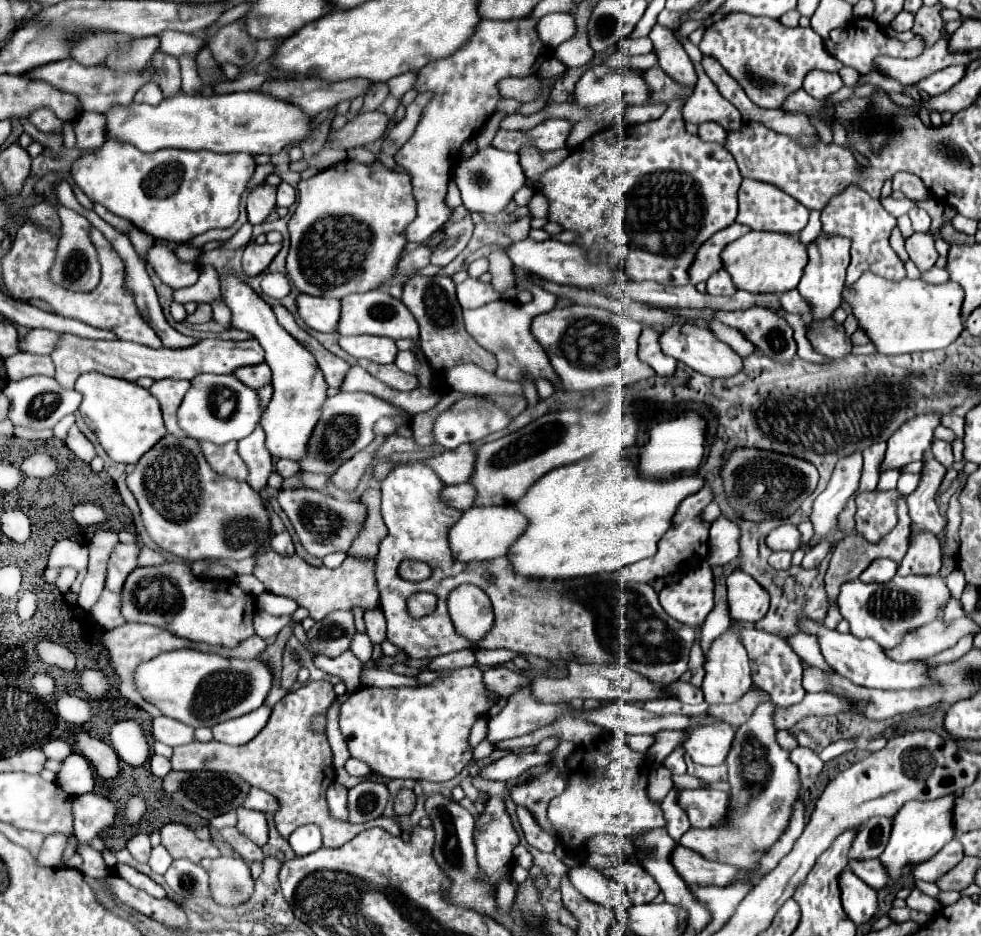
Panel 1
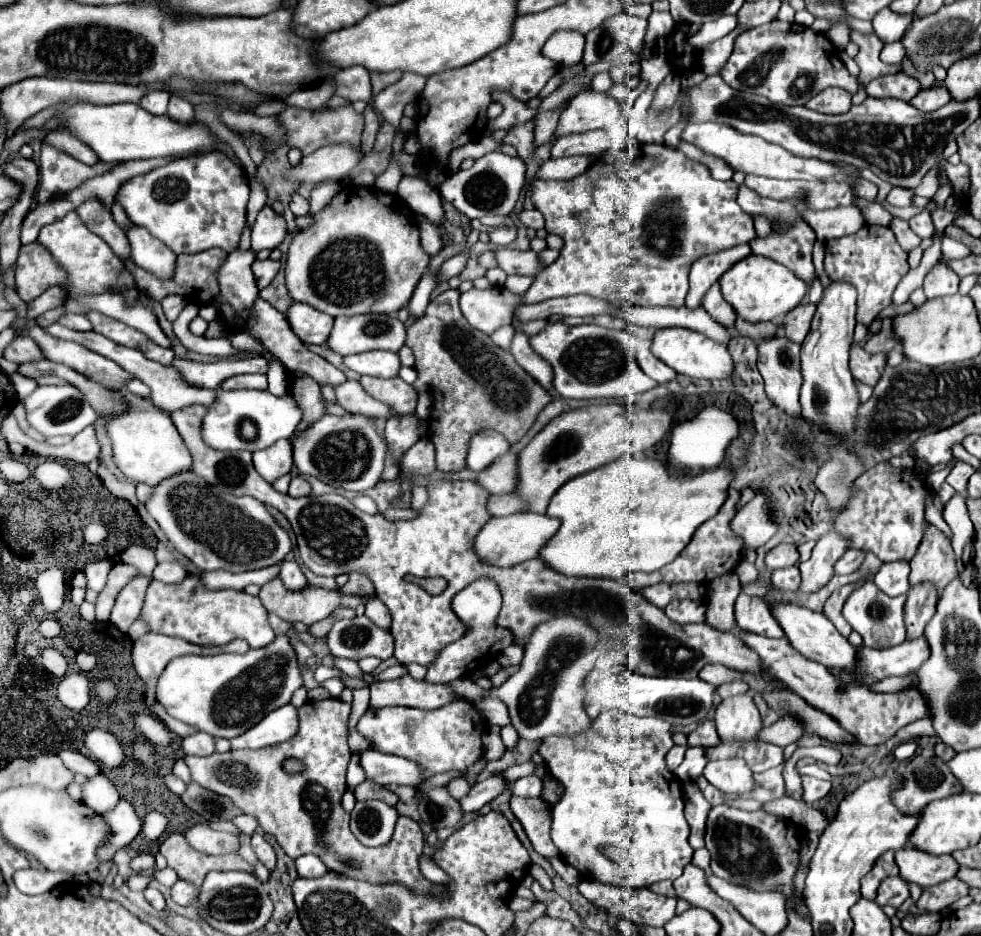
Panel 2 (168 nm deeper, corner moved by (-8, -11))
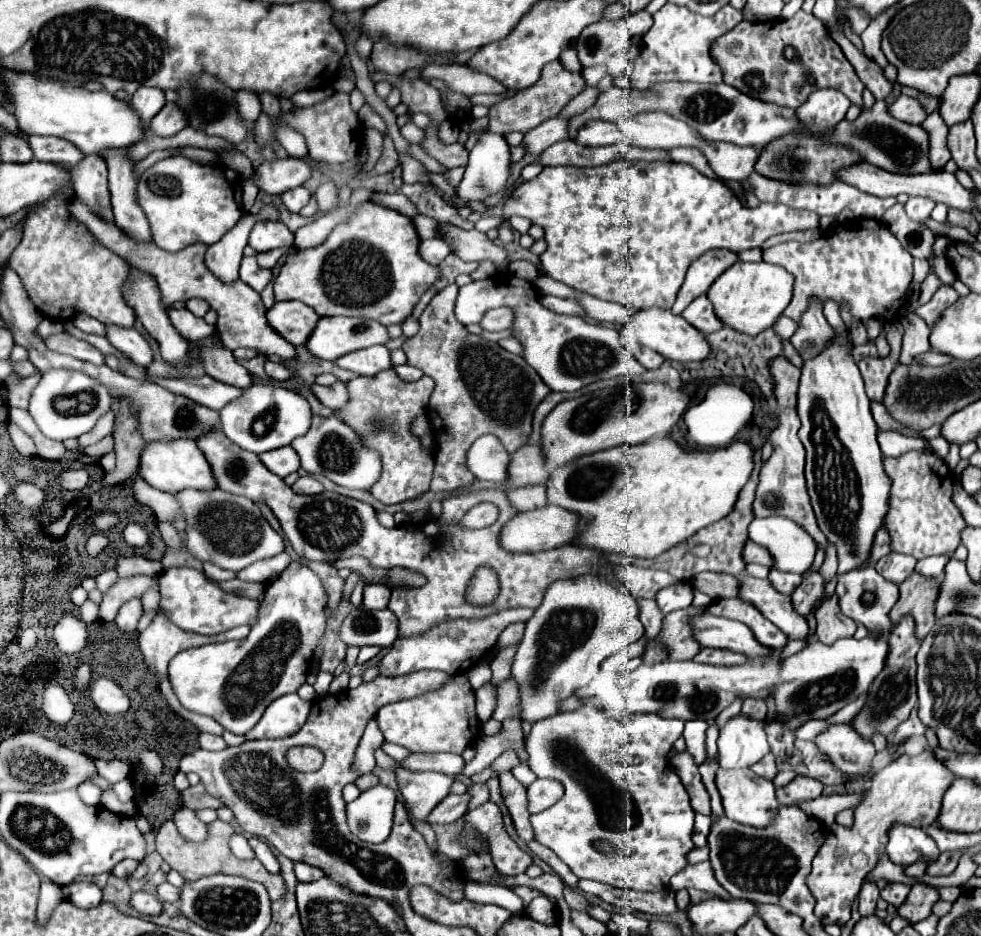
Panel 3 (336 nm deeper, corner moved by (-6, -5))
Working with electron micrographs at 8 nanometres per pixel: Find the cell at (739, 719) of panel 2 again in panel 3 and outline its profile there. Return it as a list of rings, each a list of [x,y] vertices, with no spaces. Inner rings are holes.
[[[739,712],[723,724],[717,746],[721,768],[749,768],[769,752],[765,722]]]

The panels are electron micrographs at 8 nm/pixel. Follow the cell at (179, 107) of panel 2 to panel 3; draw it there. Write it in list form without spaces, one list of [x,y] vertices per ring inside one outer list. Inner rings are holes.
[[[167,102],[161,112],[151,120],[151,130],[161,136],[173,136],[185,126],[189,126],[189,122],[185,122],[185,114],[181,114],[181,108],[173,102]]]

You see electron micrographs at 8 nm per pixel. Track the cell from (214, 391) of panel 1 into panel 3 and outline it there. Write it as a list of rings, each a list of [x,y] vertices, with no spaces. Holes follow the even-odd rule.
[[[251,384],[243,390],[241,398],[229,402],[219,412],[219,416],[223,434],[243,450],[255,454],[287,446],[293,438],[305,434],[311,426],[311,410],[307,400],[295,390],[277,388],[269,384]]]

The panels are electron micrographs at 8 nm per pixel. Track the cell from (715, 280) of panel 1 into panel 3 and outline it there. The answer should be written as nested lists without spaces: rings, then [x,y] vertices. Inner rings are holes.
[[[707,294],[697,296],[681,314],[691,326],[699,328],[703,334],[711,334],[723,328],[723,322],[713,314],[713,304],[709,304]]]

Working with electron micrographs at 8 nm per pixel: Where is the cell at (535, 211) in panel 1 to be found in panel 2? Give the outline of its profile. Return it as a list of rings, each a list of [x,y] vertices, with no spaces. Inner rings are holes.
[[[527,210],[527,212],[519,212],[517,214],[517,218],[519,218],[519,222],[523,224],[523,226],[527,226],[527,228],[533,228],[533,230],[539,230],[539,228],[543,228],[543,216],[541,216],[541,212],[537,212],[537,210]]]

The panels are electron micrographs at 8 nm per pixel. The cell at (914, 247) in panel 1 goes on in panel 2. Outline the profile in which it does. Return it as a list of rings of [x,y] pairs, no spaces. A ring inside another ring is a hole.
[[[945,262],[937,264],[937,266],[927,274],[925,284],[923,284],[925,296],[927,296],[929,300],[957,294],[957,288],[959,288],[959,276],[955,276],[955,272],[951,272],[951,268],[947,268]]]

